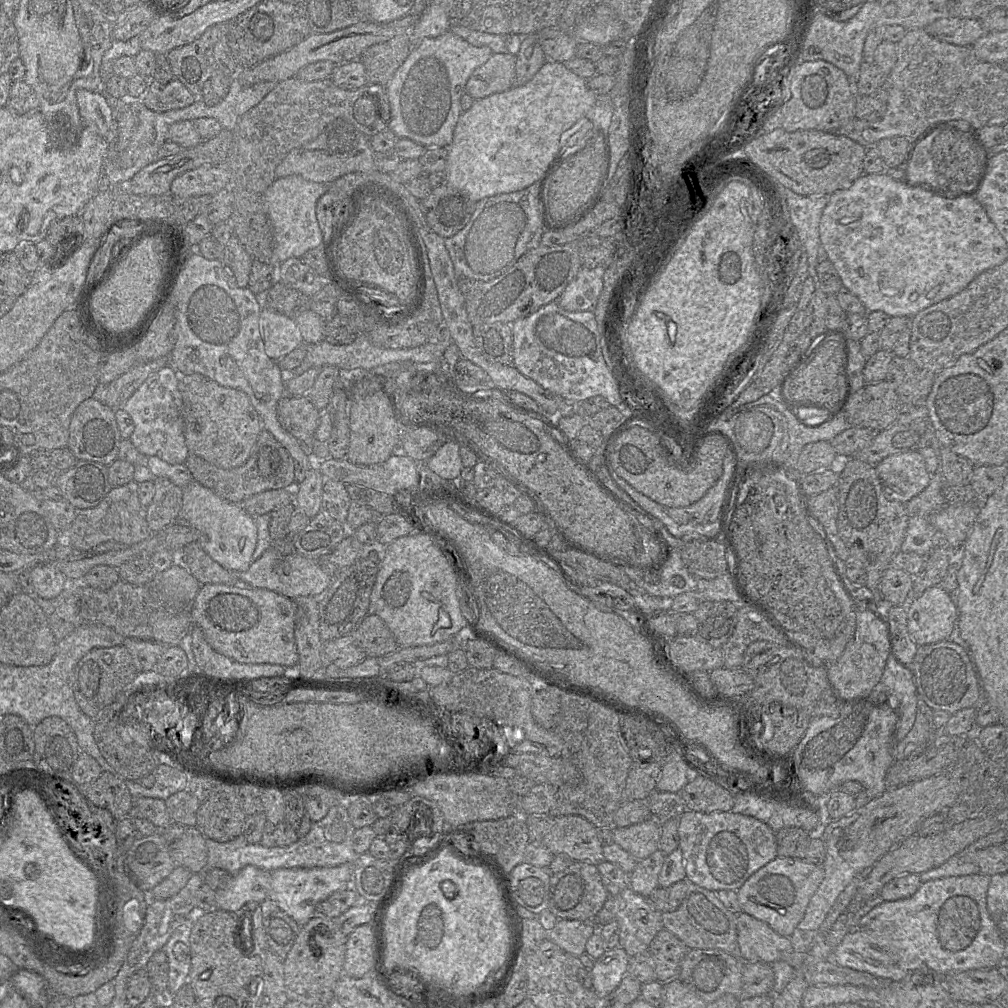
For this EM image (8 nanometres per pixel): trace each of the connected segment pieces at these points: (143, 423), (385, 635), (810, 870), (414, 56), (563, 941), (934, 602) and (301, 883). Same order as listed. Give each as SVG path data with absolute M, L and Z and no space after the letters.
M172 365L159 369L151 374L122 406L134 422L134 430L128 439L135 448L148 457L156 456L169 464L183 464L189 455L184 437L183 403L178 388L179 376Z
M369 613L351 634L368 657L383 656L399 648L386 623L374 613Z
M776 856L753 873L737 890L738 903L743 912L767 923L779 935L789 938L802 920L823 878L823 866L816 866L804 859Z
M450 30L438 37L416 42L408 58L386 87L391 111L388 130L399 138L411 139L425 148L448 148L462 113L461 97L465 93L467 81L473 71L486 63L492 55L489 47L475 47Z
M558 920L548 932L548 939L565 952L579 958L586 953L587 940L598 932L594 921Z
M942 586L926 589L906 608L908 633L918 646L948 640L958 621L955 600Z
M353 863L335 867L280 868L273 870L269 898L300 926L316 915L317 905L332 893L350 887L353 878Z

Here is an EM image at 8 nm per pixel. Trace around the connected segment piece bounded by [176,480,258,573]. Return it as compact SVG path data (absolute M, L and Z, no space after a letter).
M192 480L183 487L182 505L177 523L187 523L197 530L199 546L225 569L241 573L253 560L258 532L255 517L242 509L239 503L227 501L212 490Z

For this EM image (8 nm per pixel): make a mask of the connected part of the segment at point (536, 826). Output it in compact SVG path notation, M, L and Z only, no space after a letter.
M550 814L523 815L528 828L529 842L541 845L555 854L566 854L576 862L590 863L595 866L606 861L603 843L597 828L579 815L551 816Z

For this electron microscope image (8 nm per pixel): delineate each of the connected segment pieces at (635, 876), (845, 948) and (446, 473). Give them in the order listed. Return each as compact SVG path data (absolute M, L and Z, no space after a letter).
M658 849L649 857L638 861L634 871L629 875L629 887L637 894L648 897L659 887L659 874L665 861L665 854Z
M974 874L959 877L947 877L937 880L931 880L919 887L918 891L909 898L896 901L884 901L874 907L869 913L863 916L860 921L851 927L845 934L841 943L832 951L832 960L844 967L849 967L858 971L868 972L878 978L885 978L890 981L900 981L909 972L916 969L930 969L939 974L955 973L971 969L997 968L999 961L1004 953L1004 941L999 929L990 917L987 909L987 891L991 877L984 874Z
M457 438L445 442L425 463L440 477L453 480L459 476L463 464L459 453L460 444Z

